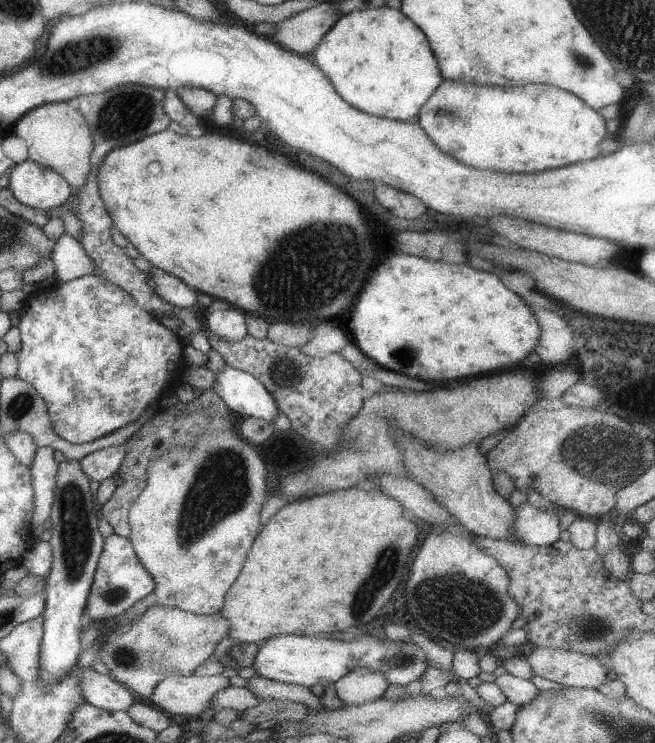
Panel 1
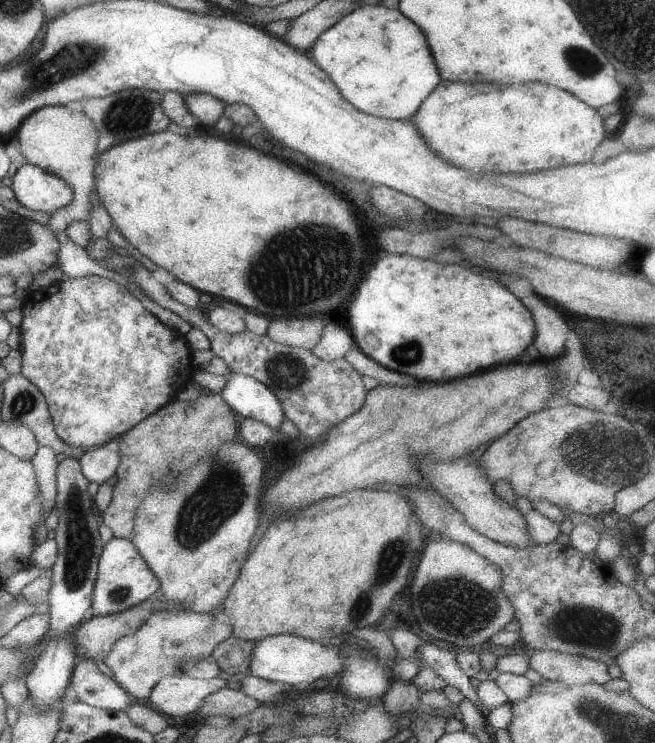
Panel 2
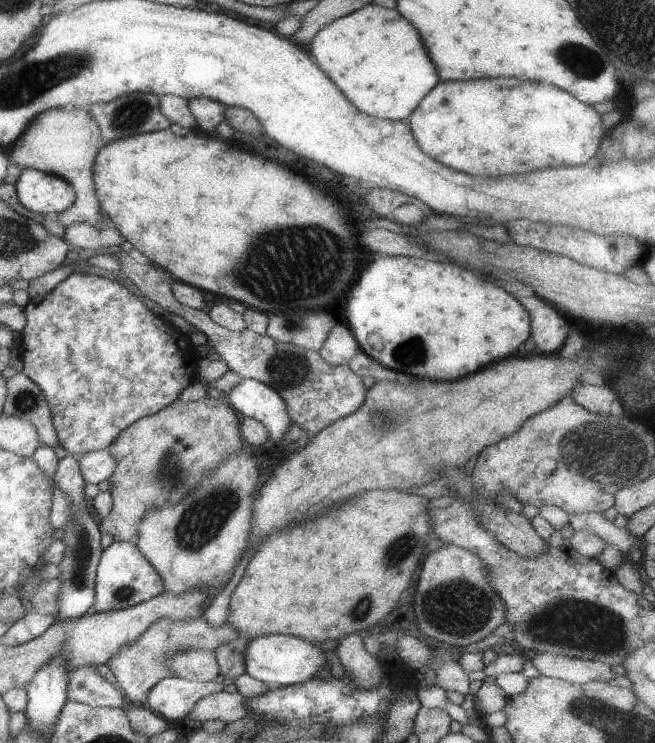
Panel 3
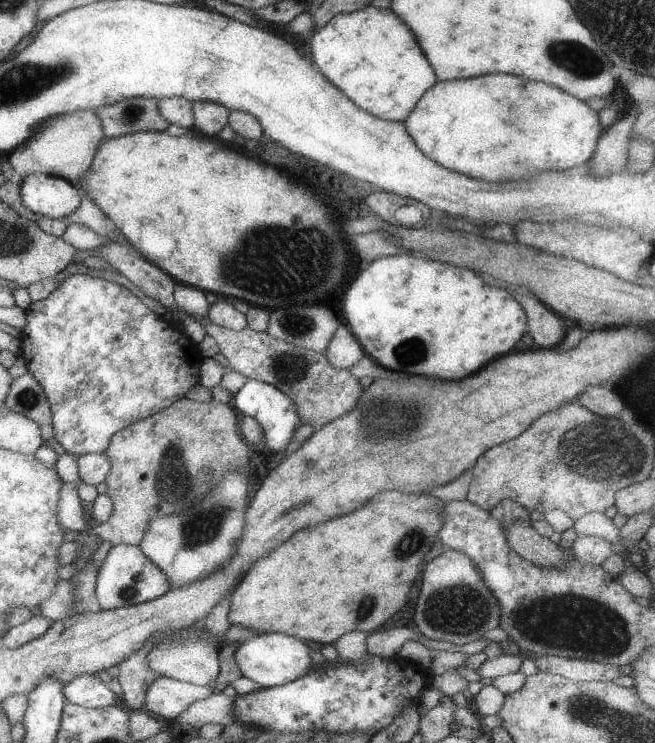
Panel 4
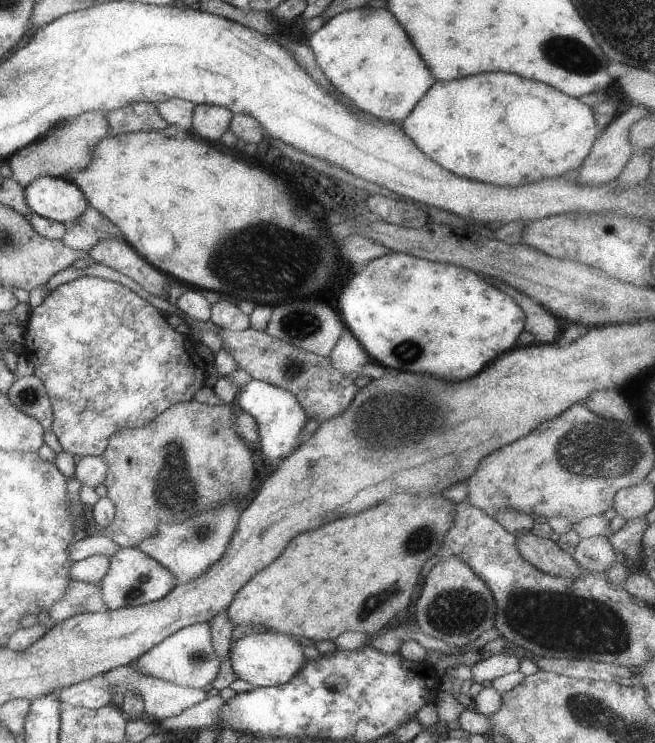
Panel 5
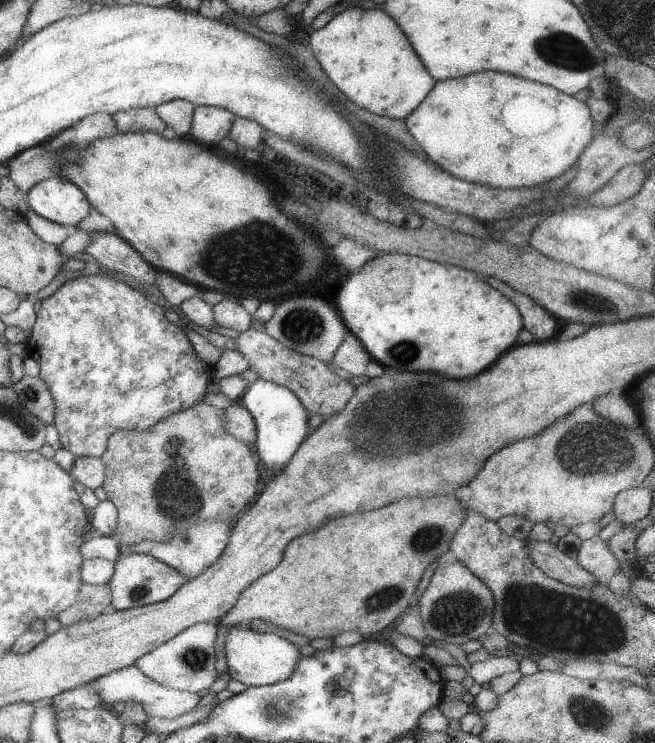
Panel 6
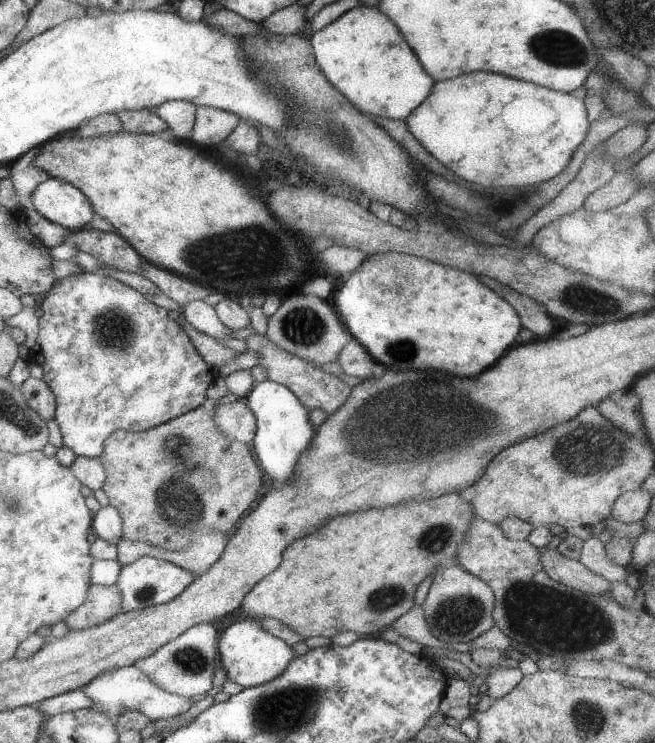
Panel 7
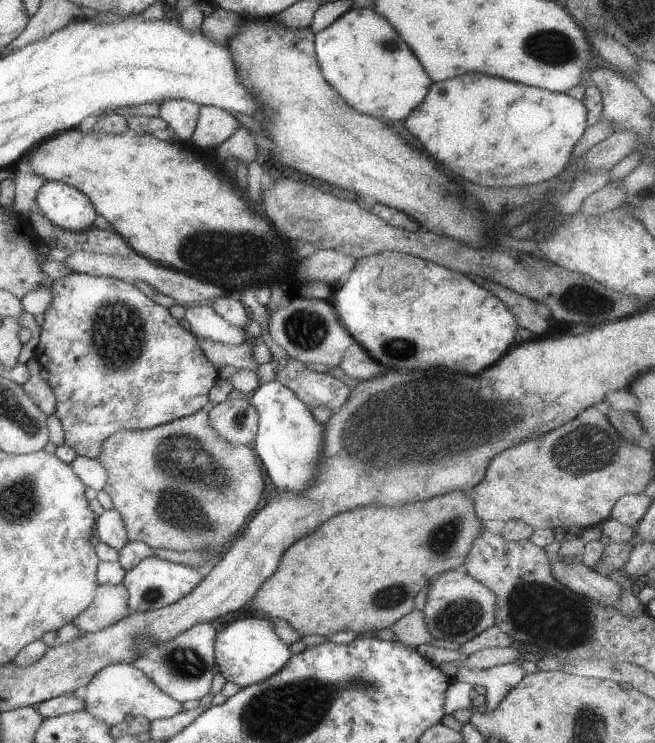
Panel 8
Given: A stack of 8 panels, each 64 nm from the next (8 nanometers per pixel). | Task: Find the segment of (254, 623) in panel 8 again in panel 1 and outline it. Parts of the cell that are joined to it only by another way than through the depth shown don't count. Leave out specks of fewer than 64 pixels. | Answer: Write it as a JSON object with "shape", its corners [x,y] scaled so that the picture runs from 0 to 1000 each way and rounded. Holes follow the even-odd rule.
{"shape":[[[542,849],[537,864],[507,861],[496,856],[427,855],[398,865],[391,879],[386,899],[394,910],[429,919],[464,922],[472,927],[482,921],[501,923],[544,898],[559,898],[583,904],[594,922],[621,923],[640,915],[653,899],[650,878],[629,864],[612,865],[559,855]]]}

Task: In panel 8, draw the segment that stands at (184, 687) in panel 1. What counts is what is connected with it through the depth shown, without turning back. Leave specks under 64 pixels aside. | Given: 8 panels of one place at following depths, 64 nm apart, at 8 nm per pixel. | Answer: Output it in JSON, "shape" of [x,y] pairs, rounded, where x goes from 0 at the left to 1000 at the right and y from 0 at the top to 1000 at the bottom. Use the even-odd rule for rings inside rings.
{"shape":[[[174,892],[160,896],[154,903],[150,903],[144,908],[144,913],[140,913],[140,915],[128,925],[124,935],[130,945],[128,954],[131,954],[131,958],[136,958],[144,966],[153,968],[169,978],[195,962],[205,965],[217,964],[227,970],[234,970],[235,968],[249,968],[266,964],[281,956],[278,953],[278,946],[273,942],[247,931],[247,929],[241,926],[241,922],[232,918],[232,914],[227,910],[223,910],[214,900],[209,900],[198,892]]]}

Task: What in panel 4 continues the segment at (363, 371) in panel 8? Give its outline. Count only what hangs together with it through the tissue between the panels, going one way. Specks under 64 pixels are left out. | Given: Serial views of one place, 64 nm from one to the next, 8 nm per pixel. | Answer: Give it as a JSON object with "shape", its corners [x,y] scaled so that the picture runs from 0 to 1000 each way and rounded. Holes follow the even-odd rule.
{"shape":[[[522,436],[513,441],[493,478],[511,495],[534,497],[557,479],[557,474],[534,441]]]}

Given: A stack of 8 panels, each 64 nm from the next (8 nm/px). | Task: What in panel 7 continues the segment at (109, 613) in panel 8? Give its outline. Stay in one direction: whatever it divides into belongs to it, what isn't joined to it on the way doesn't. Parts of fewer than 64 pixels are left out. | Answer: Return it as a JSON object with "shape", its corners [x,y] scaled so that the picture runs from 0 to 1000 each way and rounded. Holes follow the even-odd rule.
{"shape":[[[137,787],[131,810],[108,824],[98,836],[113,848],[136,847],[159,840],[179,826],[192,824],[185,814],[185,797],[174,787]]]}

